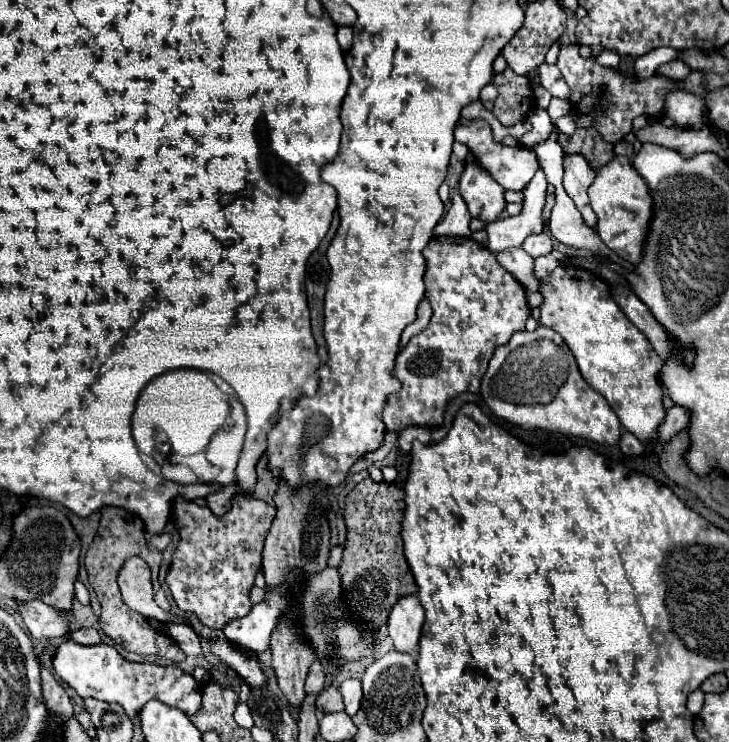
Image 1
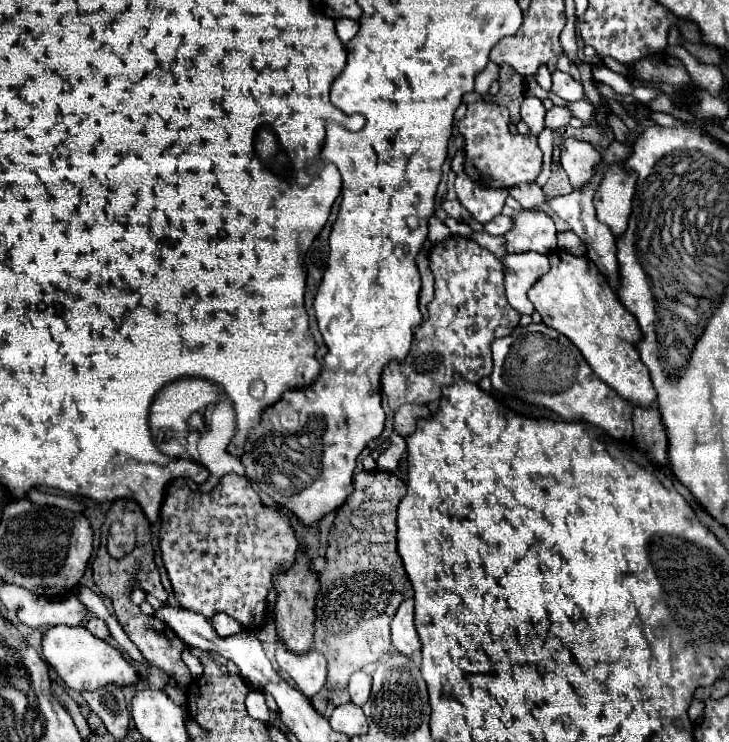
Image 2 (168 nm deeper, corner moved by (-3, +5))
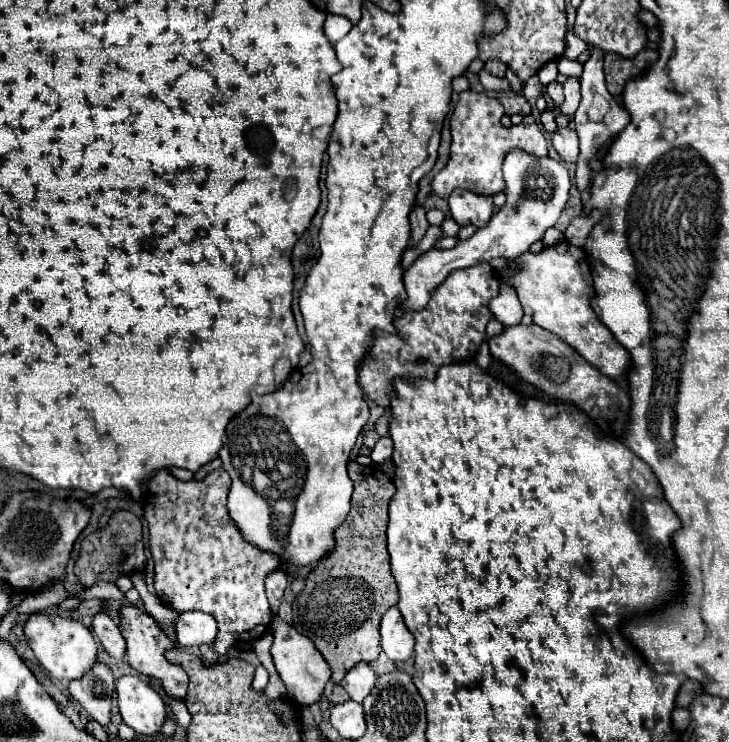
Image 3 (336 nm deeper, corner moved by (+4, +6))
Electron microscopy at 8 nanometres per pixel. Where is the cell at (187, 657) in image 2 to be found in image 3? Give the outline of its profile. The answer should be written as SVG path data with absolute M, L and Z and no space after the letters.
M202 611L182 613L182 617L176 623L178 645L192 646L202 645L202 643L212 645L218 631L216 627L218 623L208 613L202 613Z

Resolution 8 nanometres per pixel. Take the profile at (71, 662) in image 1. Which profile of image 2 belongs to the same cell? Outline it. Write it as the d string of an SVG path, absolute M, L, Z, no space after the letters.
M51 626L43 634L43 660L55 668L55 672L65 680L71 690L97 690L103 684L137 684L139 674L135 666L123 658L123 654L107 644L105 640L95 638L85 626Z

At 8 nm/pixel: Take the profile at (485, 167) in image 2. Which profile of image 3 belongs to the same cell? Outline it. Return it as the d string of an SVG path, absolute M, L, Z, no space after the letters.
M464 91L460 93L460 101L450 115L450 133L452 133L452 147L450 147L450 161L446 169L442 169L432 181L432 193L440 197L448 197L454 189L464 187L478 195L494 195L506 189L506 181L502 177L502 161L510 149L522 149L532 157L546 157L546 139L542 129L538 127L534 115L524 115L520 125L510 129L502 127L502 105L498 99L492 99L482 93Z

